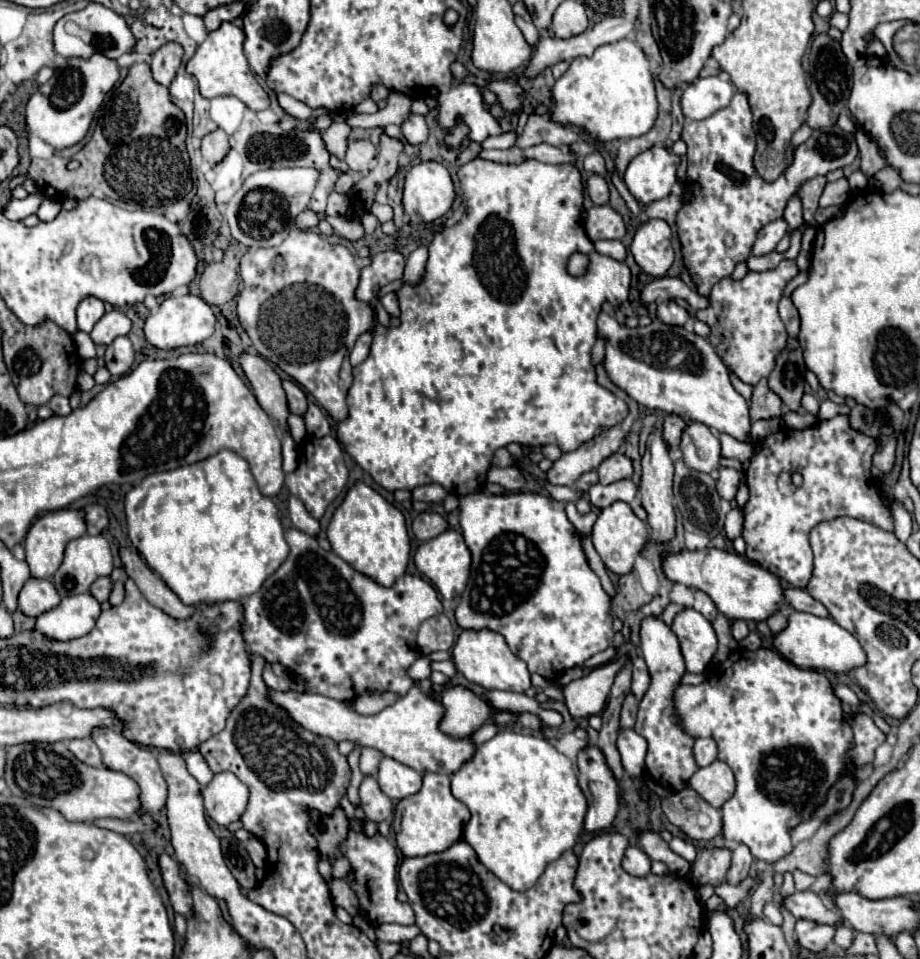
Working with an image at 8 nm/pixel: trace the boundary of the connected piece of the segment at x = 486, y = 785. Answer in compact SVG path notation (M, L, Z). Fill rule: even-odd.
M509 729L497 733L491 741L479 745L475 757L473 757L471 761L467 761L459 771L455 771L455 773L451 775L451 791L453 791L453 795L455 795L461 803L465 803L465 805L469 807L469 811L471 811L471 819L469 819L467 825L463 827L463 839L475 849L479 861L481 861L493 875L497 875L505 885L509 885L509 887L515 889L515 891L527 891L527 889L531 889L531 887L537 883L537 879L541 877L541 873L545 871L545 867L547 867L551 861L559 859L561 853L565 853L567 849L571 849L571 847L575 845L577 837L579 837L581 831L583 831L583 819L585 819L585 813L587 813L587 801L585 801L585 795L581 793L579 783L577 783L577 769L575 769L575 765L573 765L563 753L559 753L559 751L553 747L553 743L549 743L543 735L521 735L521 733L509 731Z

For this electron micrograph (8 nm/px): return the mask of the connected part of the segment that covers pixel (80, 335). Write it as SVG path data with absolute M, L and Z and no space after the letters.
M75 331L75 333L71 333L71 337L73 337L73 341L75 341L75 345L77 345L79 353L81 353L81 357L85 357L85 359L97 357L97 355L95 355L95 343L91 341L91 337L89 337L87 333Z

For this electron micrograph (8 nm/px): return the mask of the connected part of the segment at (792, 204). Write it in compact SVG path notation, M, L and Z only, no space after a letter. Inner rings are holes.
M793 195L793 197L789 199L783 217L785 217L785 221L789 223L791 229L797 229L797 227L803 225L803 217L801 217L801 199L799 199L799 195Z

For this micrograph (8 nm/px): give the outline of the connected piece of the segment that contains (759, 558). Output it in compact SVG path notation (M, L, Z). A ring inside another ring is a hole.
M837 415L837 417L829 419L829 421L819 421L819 423L811 425L811 427L807 427L807 429L787 429L787 431L783 429L783 431L777 431L777 433L769 435L769 437L757 447L757 453L753 455L753 459L749 461L749 467L747 467L747 483L749 483L749 495L751 495L751 497L749 497L749 503L747 503L745 509L743 509L743 515L745 515L743 539L745 539L745 543L747 543L747 553L745 553L747 559L753 561L753 563L757 563L757 565L761 565L763 569L767 569L767 571L779 575L787 585L797 587L797 589L805 589L807 583L809 583L809 579L811 579L811 571L813 571L813 553L811 553L811 547L809 547L809 531L811 531L817 523L821 523L821 521L831 521L831 519L835 519L835 517L847 515L847 517L855 517L855 519L867 521L867 523L871 523L871 525L875 525L875 527L881 527L881 529L885 529L885 531L893 531L893 517L891 517L891 511L889 511L889 507L881 501L879 487L873 487L871 457L873 457L875 449L877 449L875 441L873 441L871 437L865 437L865 435L853 431L853 429L849 427L849 421L847 421L845 415Z

